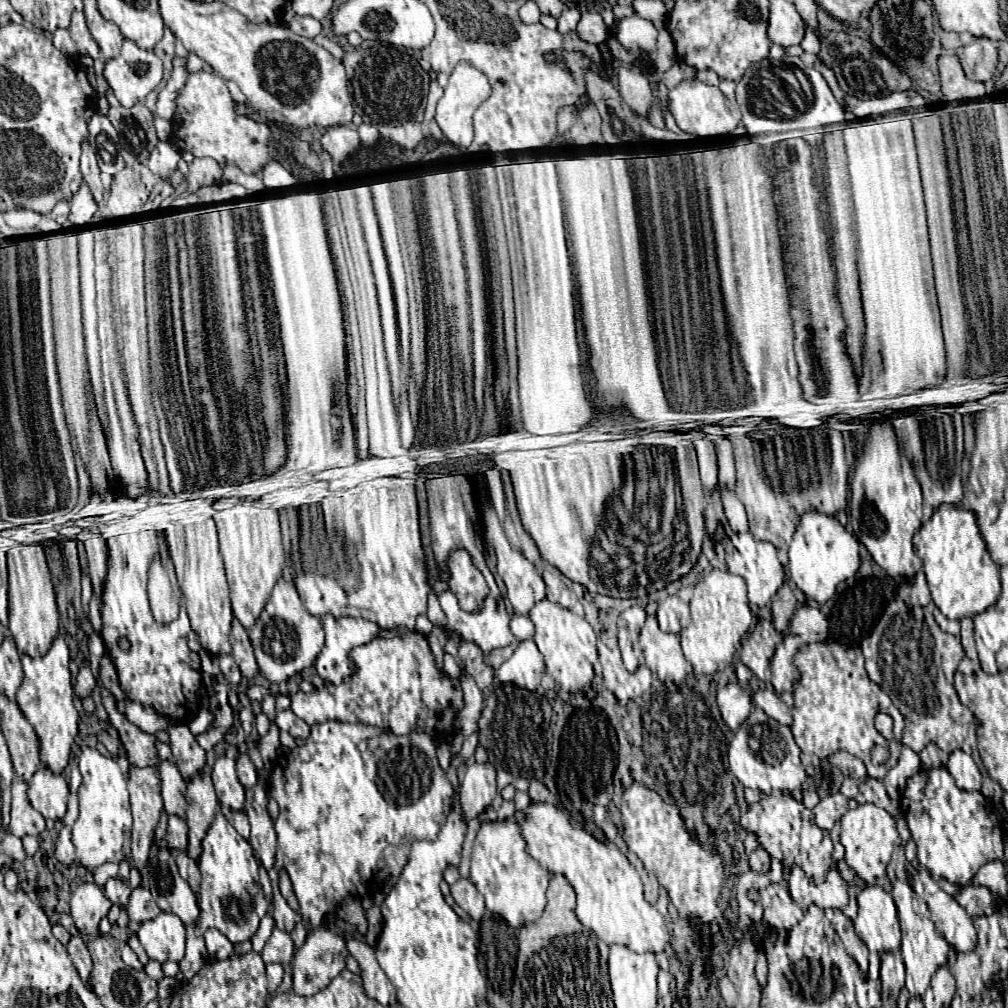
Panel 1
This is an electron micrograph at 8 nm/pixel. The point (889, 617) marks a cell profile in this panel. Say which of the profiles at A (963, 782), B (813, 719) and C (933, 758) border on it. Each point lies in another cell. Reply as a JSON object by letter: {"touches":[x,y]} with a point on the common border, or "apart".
{"A":{"touches":[975,764]},"B":{"touches":[876,682]},"C":{"touches":[931,742]}}

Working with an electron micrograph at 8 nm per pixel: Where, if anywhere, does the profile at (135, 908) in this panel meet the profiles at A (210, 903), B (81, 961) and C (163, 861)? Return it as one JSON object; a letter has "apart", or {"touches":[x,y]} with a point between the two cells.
{"A":"apart","B":"apart","C":{"touches":[154,899]}}

